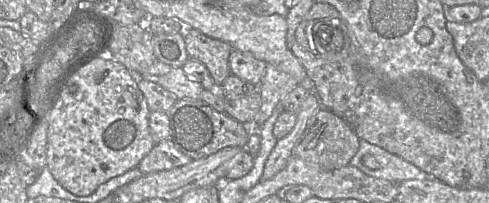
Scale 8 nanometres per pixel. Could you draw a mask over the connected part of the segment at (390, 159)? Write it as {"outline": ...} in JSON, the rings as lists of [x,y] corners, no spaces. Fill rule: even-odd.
{"outline":[[[360,139],[359,150],[349,164],[354,165],[369,176],[388,180],[396,184],[406,180],[431,178],[428,173],[412,163],[407,162],[399,156],[394,155],[377,145],[371,144],[364,139]],[[368,154],[374,156],[374,159],[378,163],[377,168],[373,169],[364,165],[363,157]]]}

